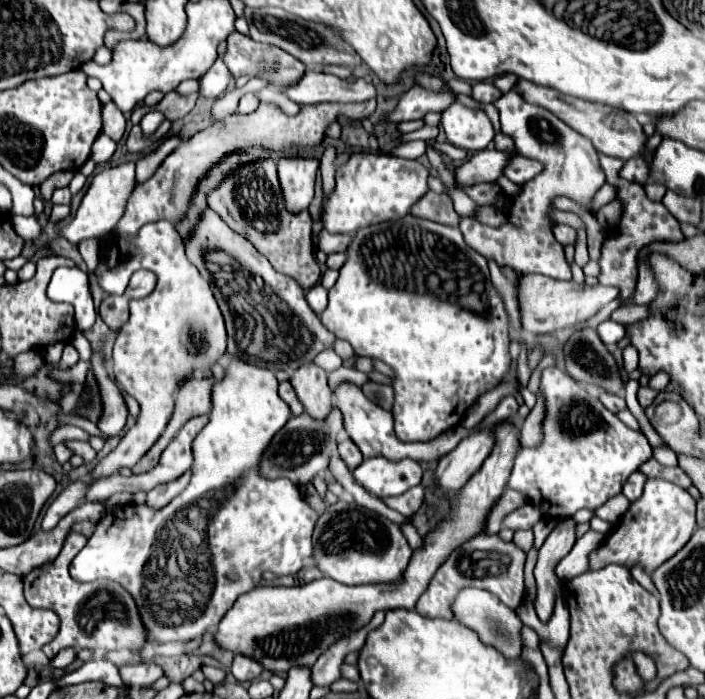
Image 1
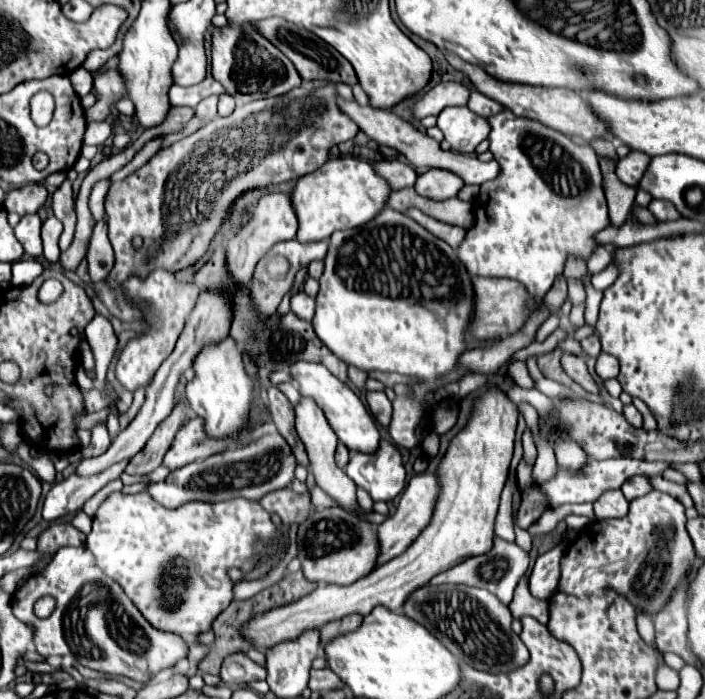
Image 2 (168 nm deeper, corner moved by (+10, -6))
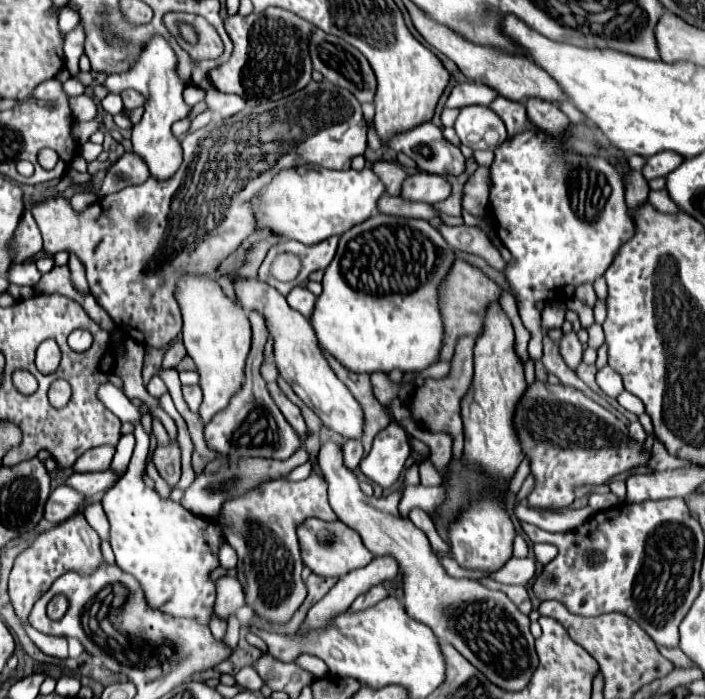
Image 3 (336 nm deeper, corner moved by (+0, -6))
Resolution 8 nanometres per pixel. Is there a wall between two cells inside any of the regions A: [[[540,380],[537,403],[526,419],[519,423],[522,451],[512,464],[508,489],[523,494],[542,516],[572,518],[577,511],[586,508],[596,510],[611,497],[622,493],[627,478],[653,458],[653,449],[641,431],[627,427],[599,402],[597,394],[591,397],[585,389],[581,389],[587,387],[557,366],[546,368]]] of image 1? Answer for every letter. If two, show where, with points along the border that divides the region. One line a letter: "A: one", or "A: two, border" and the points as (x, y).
A: two, border (540, 391), (545, 404), (545, 414), (542, 420), (542, 440), (537, 446), (522, 448)

